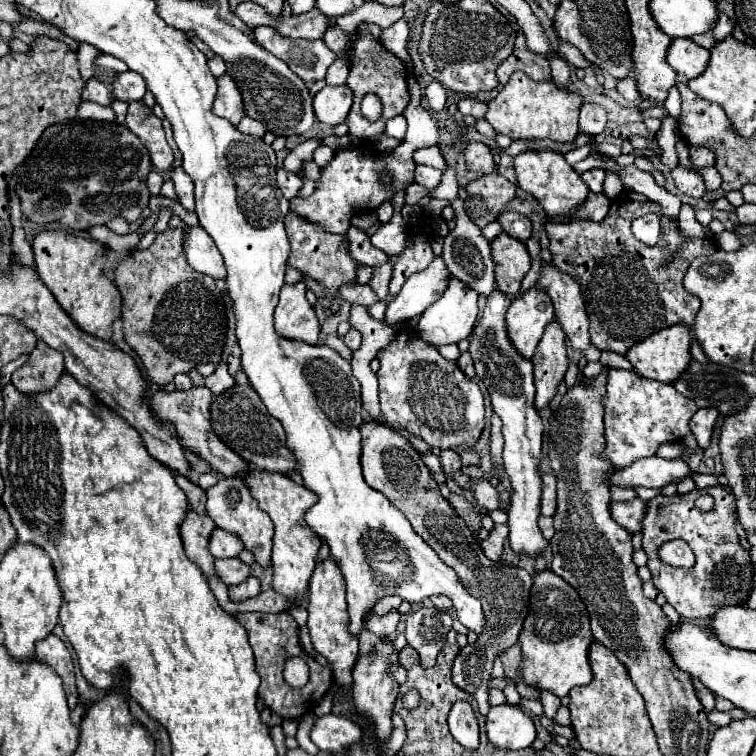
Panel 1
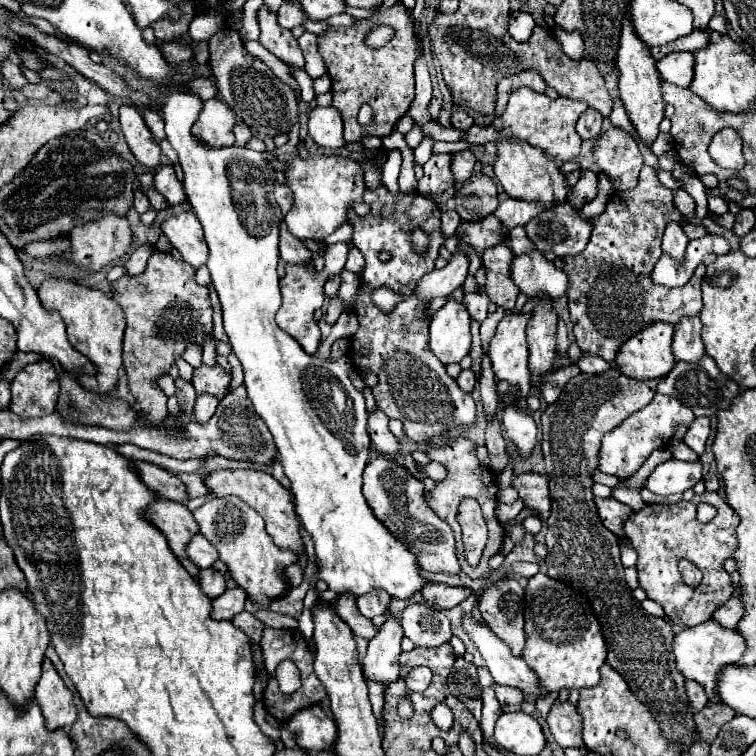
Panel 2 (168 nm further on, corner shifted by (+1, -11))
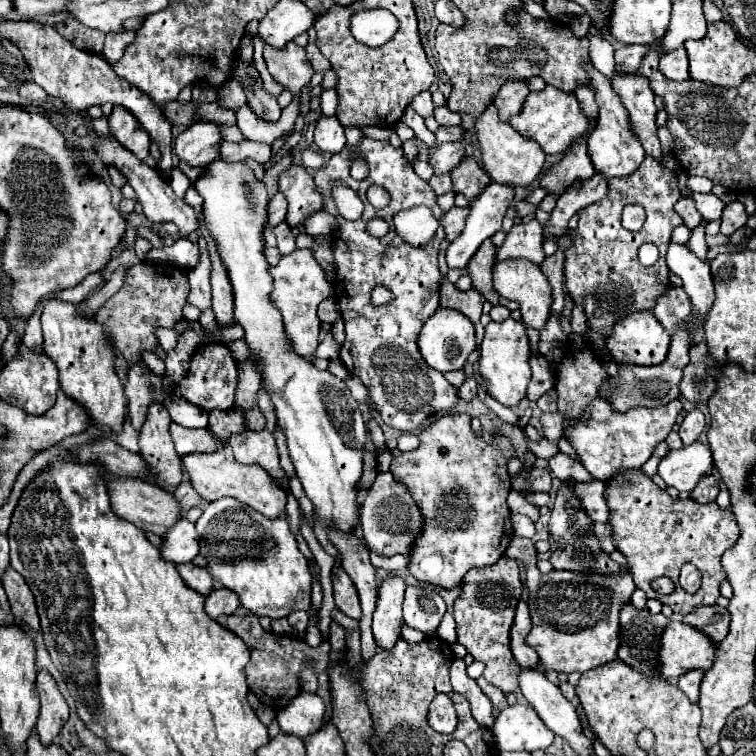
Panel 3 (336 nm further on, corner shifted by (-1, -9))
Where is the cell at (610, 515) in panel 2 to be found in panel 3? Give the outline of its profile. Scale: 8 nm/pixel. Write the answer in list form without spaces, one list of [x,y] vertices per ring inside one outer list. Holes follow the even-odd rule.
[[[576,482],[574,496],[580,498],[582,510],[586,510],[588,518],[594,522],[608,522],[608,508],[604,500],[606,482]]]

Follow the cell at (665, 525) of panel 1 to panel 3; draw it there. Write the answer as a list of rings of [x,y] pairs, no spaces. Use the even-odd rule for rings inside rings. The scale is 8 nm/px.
[[[618,470],[618,474],[614,474],[614,478],[610,478],[610,482],[606,484],[606,504],[610,508],[610,526],[612,526],[612,538],[614,538],[614,546],[616,550],[620,550],[628,562],[630,574],[634,578],[634,584],[646,592],[648,598],[654,598],[666,606],[670,606],[676,614],[690,614],[696,606],[704,606],[704,604],[716,604],[716,598],[720,596],[720,584],[726,578],[722,566],[720,566],[720,556],[730,550],[734,546],[734,542],[740,538],[740,528],[736,524],[736,518],[732,514],[732,510],[720,510],[716,502],[710,504],[700,504],[692,498],[670,498],[670,494],[666,490],[660,490],[650,478],[648,474],[642,474],[642,470]],[[682,564],[694,564],[698,566],[700,574],[702,574],[702,588],[696,594],[688,594],[680,588],[678,584],[678,574]],[[660,576],[668,576],[674,584],[676,590],[670,596],[662,596],[656,590],[650,588],[650,582],[654,578]]]

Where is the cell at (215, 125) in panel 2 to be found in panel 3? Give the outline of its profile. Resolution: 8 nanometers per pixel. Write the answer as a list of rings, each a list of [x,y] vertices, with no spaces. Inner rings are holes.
[[[196,122],[178,134],[174,154],[192,168],[202,168],[220,156],[220,130],[210,122]]]

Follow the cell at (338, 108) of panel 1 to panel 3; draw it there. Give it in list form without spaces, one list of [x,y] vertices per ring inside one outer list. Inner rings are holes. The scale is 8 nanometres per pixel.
[[[328,116],[318,118],[314,130],[314,144],[318,150],[328,154],[338,154],[344,148],[346,144],[344,126],[338,122],[338,118],[328,118]]]

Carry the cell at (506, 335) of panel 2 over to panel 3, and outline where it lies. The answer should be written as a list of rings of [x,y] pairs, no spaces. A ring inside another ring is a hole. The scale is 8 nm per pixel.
[[[508,318],[504,322],[490,322],[484,330],[478,372],[486,380],[488,392],[494,400],[504,406],[516,406],[526,396],[526,386],[530,382],[530,342],[524,324]]]

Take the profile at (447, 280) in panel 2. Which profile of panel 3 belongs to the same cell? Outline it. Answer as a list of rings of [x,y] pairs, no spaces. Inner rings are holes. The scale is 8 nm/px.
[[[490,182],[490,186],[486,186],[486,190],[482,190],[478,194],[476,202],[470,202],[470,206],[468,206],[470,214],[466,216],[466,226],[464,226],[462,234],[446,250],[448,268],[466,268],[468,266],[468,260],[474,256],[478,246],[502,228],[502,218],[504,218],[508,206],[512,204],[512,200],[514,200],[514,186],[502,186],[502,184]]]

